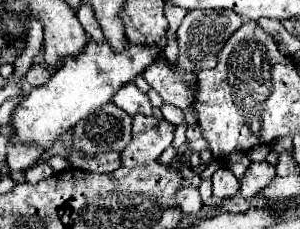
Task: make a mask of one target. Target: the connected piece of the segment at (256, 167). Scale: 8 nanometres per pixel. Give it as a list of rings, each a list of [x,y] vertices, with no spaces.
[[[252,162],[246,174],[240,178],[240,194],[250,200],[270,184],[274,174],[274,166],[270,166],[268,162]]]

